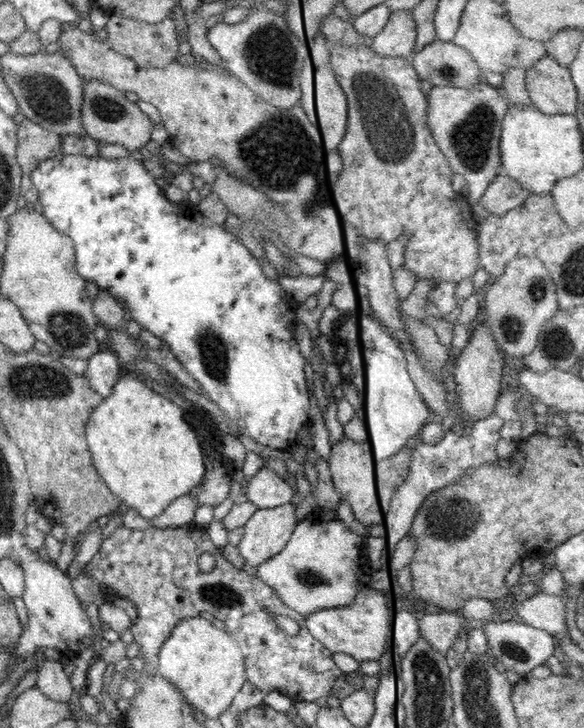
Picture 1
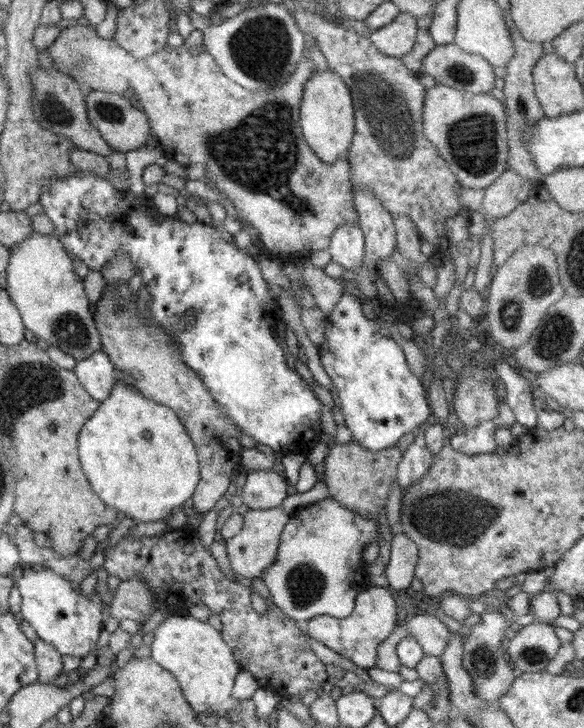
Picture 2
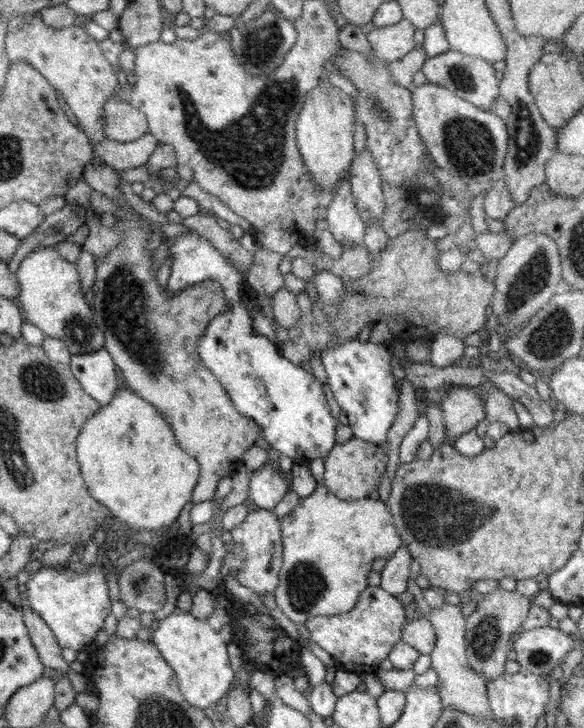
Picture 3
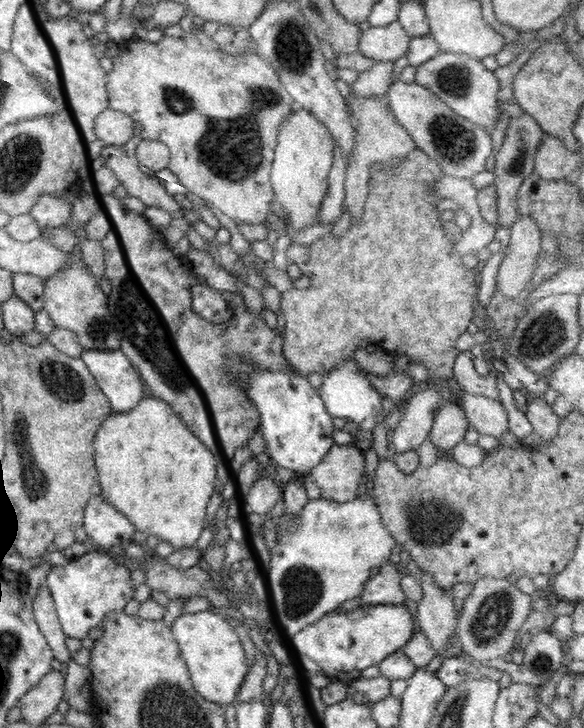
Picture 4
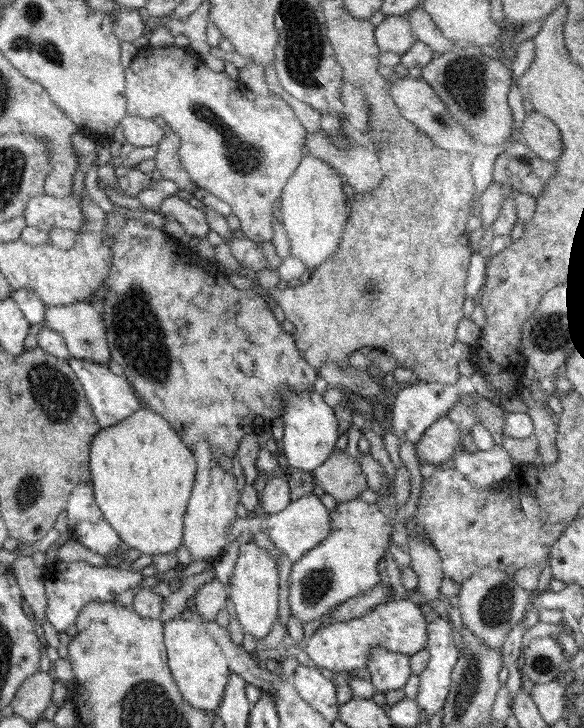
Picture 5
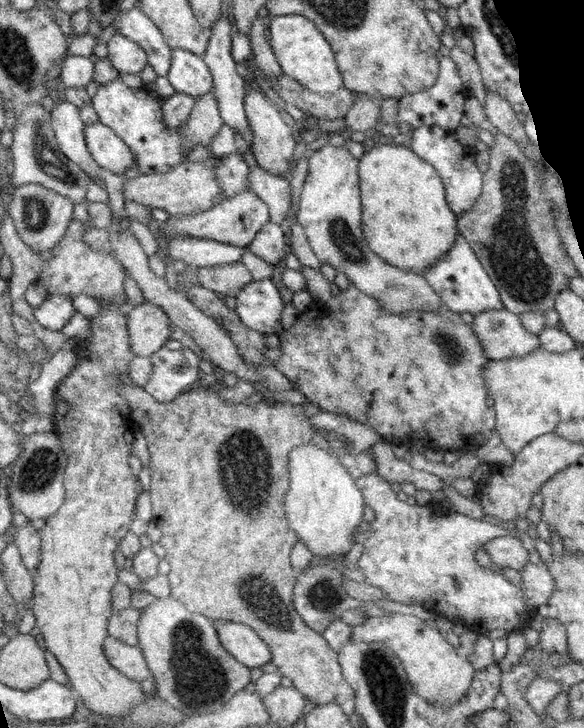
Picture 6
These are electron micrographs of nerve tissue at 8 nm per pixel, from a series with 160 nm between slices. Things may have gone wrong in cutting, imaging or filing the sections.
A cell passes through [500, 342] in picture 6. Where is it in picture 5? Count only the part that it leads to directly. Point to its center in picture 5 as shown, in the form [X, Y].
[82, 326]

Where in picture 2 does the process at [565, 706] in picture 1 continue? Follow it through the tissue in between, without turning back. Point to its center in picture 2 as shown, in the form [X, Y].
[549, 710]

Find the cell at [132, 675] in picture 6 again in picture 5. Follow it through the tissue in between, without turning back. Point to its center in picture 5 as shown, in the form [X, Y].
[540, 134]

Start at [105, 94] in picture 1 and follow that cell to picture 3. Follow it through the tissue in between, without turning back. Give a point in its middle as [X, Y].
[122, 122]

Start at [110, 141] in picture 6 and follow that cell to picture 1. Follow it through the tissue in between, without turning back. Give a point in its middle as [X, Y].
[361, 630]

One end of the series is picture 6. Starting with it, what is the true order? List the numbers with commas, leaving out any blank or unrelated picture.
6, 5, 4, 3, 2, 1

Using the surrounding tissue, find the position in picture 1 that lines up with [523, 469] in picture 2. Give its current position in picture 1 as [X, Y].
[515, 470]

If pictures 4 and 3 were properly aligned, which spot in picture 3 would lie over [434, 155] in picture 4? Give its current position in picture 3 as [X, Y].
[444, 156]

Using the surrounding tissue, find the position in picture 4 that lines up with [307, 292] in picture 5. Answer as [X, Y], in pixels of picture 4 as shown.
[301, 290]

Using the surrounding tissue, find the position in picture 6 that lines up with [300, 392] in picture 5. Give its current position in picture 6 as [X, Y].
[282, 345]

